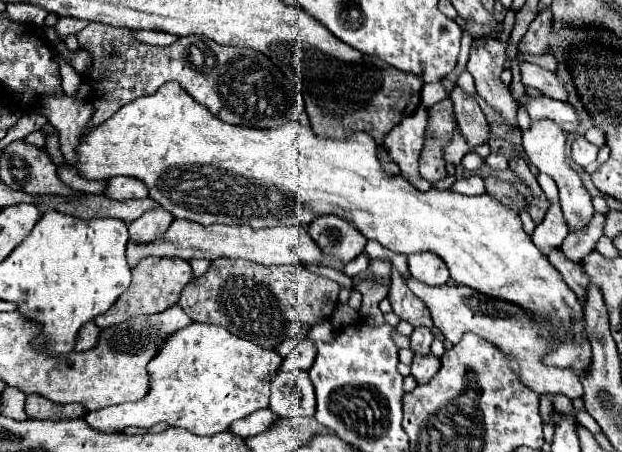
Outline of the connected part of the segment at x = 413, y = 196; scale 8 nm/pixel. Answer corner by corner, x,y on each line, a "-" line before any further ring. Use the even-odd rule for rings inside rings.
166,82
156,94
124,104
112,118
90,128
76,146
76,154
78,160
74,168
82,178
108,180
114,176
134,176
146,184
150,198
160,202
160,206
172,212
174,218
186,218
198,224
248,224
254,230
260,230
280,224
310,224
320,214
336,214
352,220
366,238
378,240
392,252
406,256
424,250
438,252
458,284
470,286
488,296
516,302
536,312
536,320
566,324
570,342
548,352
544,364
574,368
578,374
586,372
590,364
590,344
574,344
570,330
572,320
582,316
582,304
562,280
560,272
556,272
524,232
520,216
488,194
464,196
436,188
420,192
402,176
388,176
378,162
376,142
364,132
352,134
348,140
326,140
298,122
272,130
230,126
212,116
208,108
196,104
178,82

